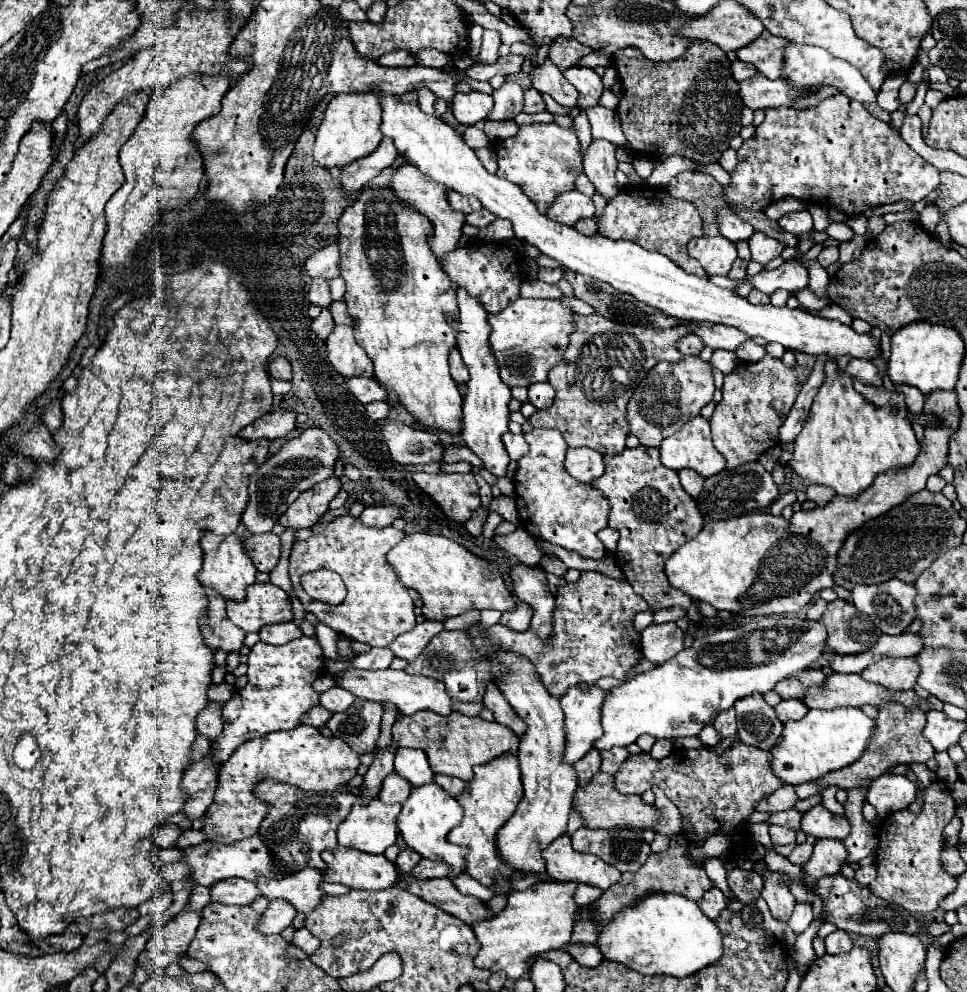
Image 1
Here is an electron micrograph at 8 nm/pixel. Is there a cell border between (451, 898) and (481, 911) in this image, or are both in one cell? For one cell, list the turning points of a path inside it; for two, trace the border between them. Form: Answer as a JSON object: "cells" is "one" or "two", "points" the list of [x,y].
{"cells":"one","points":[[452,897]]}

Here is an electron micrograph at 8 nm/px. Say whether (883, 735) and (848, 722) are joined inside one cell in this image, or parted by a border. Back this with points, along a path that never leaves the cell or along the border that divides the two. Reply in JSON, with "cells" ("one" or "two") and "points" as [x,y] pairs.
{"cells":"two","points":[[818,781],[822,776],[838,771],[840,768],[845,768],[859,760],[859,757],[866,751],[868,740],[872,737],[875,719]]}

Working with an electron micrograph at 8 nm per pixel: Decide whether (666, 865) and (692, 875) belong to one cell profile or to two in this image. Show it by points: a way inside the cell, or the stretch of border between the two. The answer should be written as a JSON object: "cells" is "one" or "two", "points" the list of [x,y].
{"cells":"one","points":[[680,870]]}

